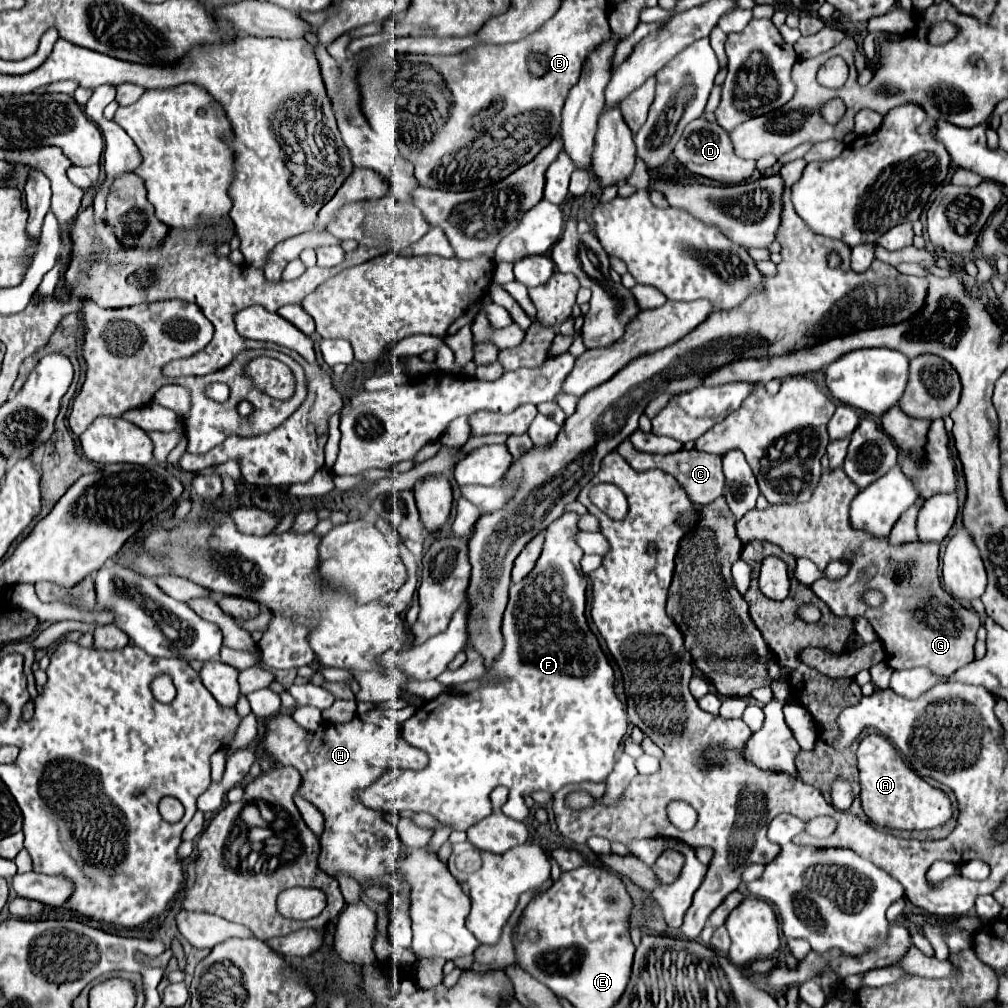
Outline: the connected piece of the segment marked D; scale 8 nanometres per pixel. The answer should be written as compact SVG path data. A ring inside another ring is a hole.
M699 117L695 121L691 121L679 143L675 145L675 151L673 155L695 175L701 175L701 177L707 177L711 181L719 181L719 183L725 183L725 185L737 185L737 183L743 183L751 177L753 169L755 169L755 161L749 161L749 159L741 159L733 153L733 145L731 145L731 139L727 135L725 129L721 129L717 123L709 123L707 119Z

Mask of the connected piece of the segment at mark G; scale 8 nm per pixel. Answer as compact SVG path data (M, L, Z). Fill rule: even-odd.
M843 469L823 471L809 503L769 505L767 509L755 507L737 521L737 535L743 543L753 539L775 543L785 553L811 559L821 571L831 559L847 561L847 577L839 581L815 581L811 585L815 595L835 615L867 617L879 635L887 653L887 663L893 669L927 667L935 675L953 675L957 669L973 661L975 633L979 629L977 613L965 609L947 591L943 591L937 563L939 543L913 541L893 547L887 537L873 537L851 527L849 505L857 491L857 485L849 481ZM865 589L883 591L883 605L877 609L865 607L861 601L861 593Z

